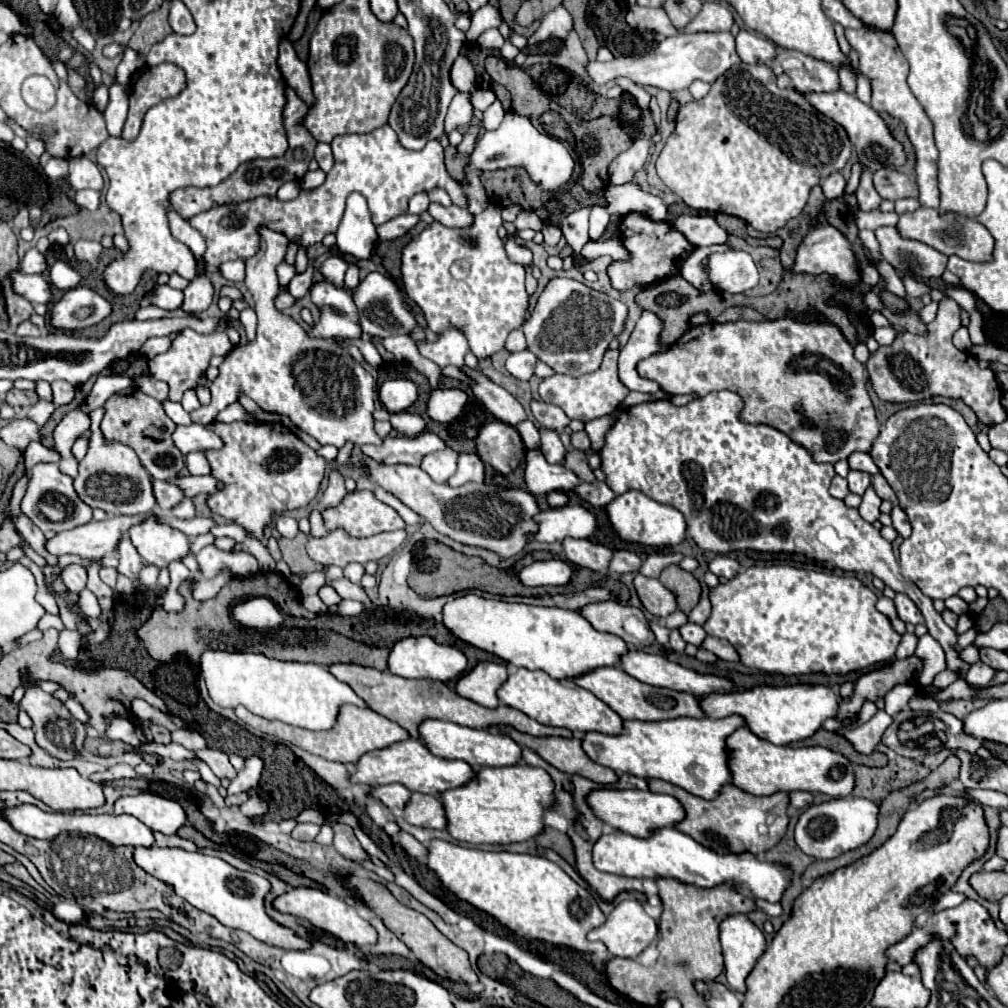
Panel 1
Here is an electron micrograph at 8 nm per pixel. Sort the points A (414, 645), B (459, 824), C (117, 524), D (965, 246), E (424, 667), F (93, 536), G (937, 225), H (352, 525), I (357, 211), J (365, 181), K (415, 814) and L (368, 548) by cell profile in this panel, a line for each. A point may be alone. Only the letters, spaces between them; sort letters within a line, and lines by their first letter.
A E
B
C F
D G
H
I
J
K
L

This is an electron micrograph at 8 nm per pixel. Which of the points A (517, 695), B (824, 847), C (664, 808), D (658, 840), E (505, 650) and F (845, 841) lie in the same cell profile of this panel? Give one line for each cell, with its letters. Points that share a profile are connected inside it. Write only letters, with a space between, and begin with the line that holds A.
A
B F
C
D
E

